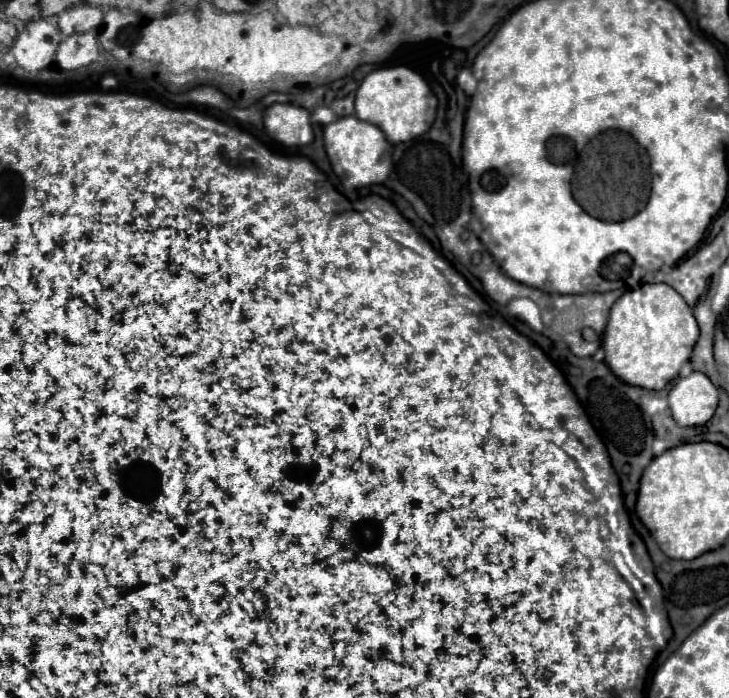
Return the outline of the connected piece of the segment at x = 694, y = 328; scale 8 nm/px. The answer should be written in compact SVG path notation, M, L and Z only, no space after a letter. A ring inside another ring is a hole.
M644 284L624 292L610 308L602 348L608 368L626 384L644 390L662 390L690 358L700 336L698 322L686 300L668 284Z

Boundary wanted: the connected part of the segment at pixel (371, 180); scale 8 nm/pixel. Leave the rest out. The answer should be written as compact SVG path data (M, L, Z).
M344 116L328 124L324 128L324 146L332 170L346 190L382 184L392 170L392 144L386 140L384 132L378 126L362 122L354 116Z

